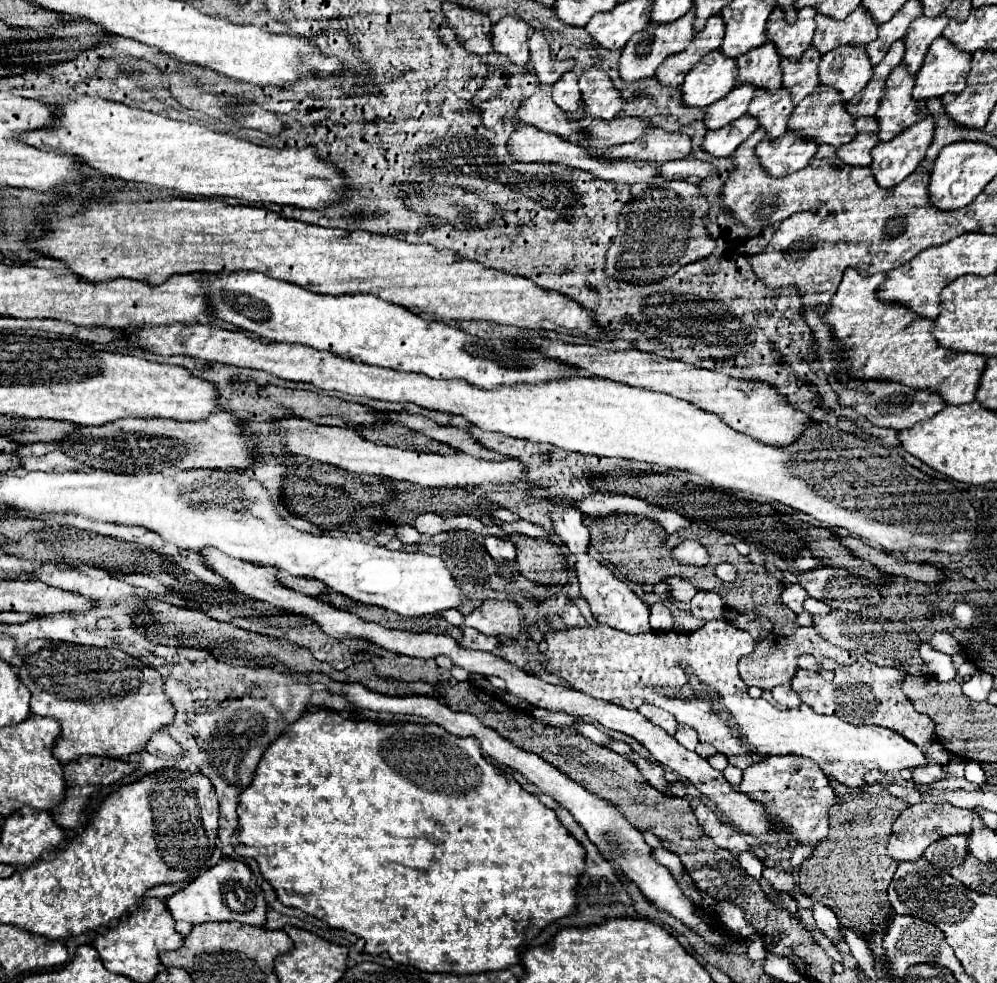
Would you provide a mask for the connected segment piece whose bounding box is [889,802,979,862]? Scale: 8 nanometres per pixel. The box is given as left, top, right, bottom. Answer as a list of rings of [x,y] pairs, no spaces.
[[[919,802],[915,806],[909,806],[893,824],[893,834],[889,840],[889,856],[893,856],[897,862],[901,860],[919,860],[925,848],[939,838],[951,836],[951,834],[969,834],[971,822],[977,818],[977,810],[963,810],[955,808],[947,802]]]

